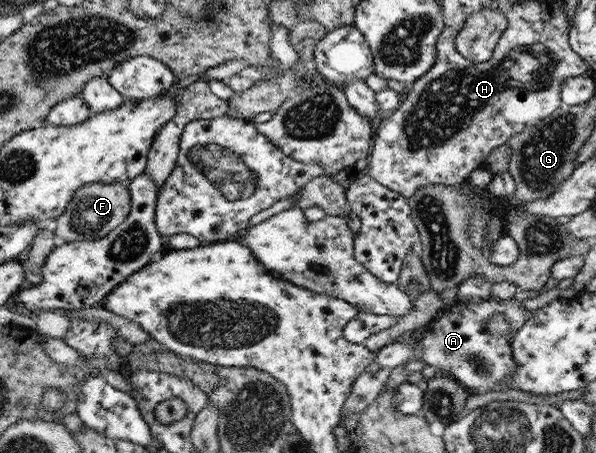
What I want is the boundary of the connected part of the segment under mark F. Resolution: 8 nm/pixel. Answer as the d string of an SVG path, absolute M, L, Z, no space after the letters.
M95 182L81 186L65 213L57 220L54 231L59 242L96 240L105 237L111 231L122 225L130 215L130 206L133 204L130 189L125 182Z

